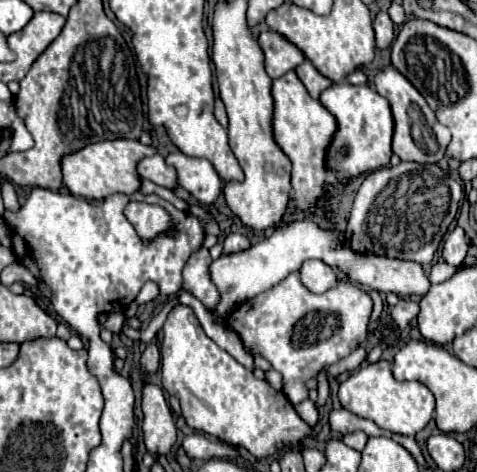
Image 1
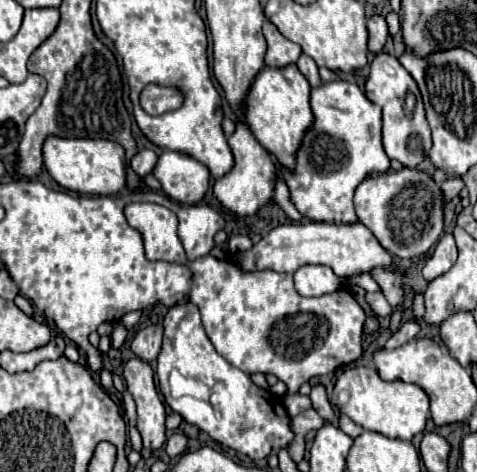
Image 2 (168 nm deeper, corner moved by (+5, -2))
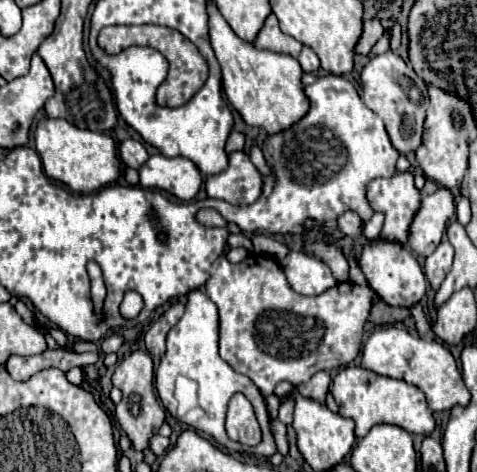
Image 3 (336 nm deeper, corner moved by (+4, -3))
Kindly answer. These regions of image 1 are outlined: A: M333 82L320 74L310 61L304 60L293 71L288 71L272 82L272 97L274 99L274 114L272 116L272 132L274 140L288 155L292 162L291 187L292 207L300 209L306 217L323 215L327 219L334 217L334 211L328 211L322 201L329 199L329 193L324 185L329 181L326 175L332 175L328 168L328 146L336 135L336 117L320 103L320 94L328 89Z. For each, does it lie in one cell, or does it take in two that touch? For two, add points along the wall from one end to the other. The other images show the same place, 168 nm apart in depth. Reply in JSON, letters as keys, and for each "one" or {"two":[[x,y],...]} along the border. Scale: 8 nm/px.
{"A":{"two":[[295,70],[295,74],[305,90],[314,99],[318,100]]}}

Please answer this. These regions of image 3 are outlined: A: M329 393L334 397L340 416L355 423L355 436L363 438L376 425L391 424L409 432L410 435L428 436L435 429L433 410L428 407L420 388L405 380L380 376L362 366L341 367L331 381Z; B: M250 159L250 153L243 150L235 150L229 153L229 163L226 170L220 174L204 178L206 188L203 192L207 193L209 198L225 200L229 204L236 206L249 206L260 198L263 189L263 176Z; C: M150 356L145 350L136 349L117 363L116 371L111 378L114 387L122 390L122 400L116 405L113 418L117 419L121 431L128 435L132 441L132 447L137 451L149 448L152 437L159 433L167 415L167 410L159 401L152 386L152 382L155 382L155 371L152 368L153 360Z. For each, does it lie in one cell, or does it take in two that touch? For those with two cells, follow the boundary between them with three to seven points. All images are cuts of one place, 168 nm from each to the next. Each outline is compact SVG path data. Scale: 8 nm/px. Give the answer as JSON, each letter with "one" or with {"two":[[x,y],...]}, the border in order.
{"A":"one","B":"one","C":"one"}

